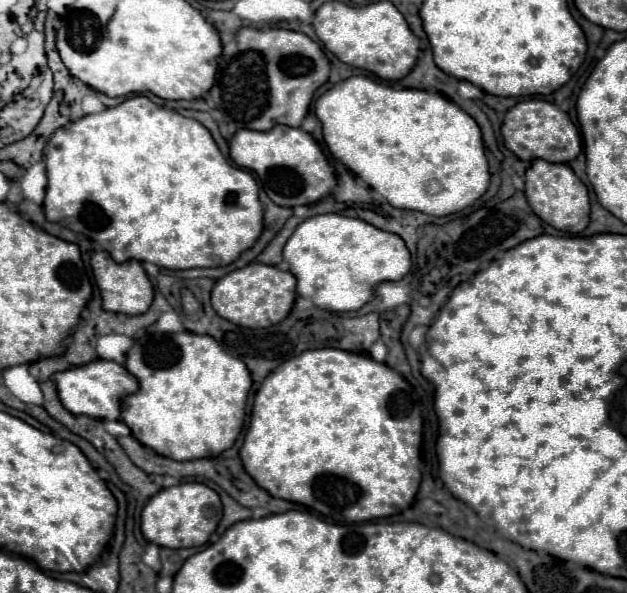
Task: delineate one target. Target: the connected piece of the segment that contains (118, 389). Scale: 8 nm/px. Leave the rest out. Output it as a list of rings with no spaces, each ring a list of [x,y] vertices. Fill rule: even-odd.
[[[96,359],[84,367],[68,369],[54,375],[58,397],[66,409],[74,415],[90,415],[96,419],[120,419],[120,403],[126,395],[132,395],[138,391],[138,381],[132,373],[126,371],[124,365],[118,365],[116,361],[104,361]]]

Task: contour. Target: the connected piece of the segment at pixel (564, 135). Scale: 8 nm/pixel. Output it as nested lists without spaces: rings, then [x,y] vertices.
[[[526,99],[508,109],[502,123],[504,145],[522,161],[544,159],[548,163],[570,163],[583,150],[582,139],[570,117],[544,99]]]

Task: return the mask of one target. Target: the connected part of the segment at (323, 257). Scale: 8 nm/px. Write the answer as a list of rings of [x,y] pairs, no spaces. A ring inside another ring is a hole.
[[[328,213],[302,221],[288,243],[284,259],[298,281],[298,295],[312,299],[326,311],[358,311],[372,299],[374,285],[382,281],[400,281],[410,271],[410,251],[396,233],[386,233],[374,225]]]

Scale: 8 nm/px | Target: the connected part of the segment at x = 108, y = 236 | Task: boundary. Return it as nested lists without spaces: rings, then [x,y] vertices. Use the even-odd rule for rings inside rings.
[[[136,95],[126,99],[124,103],[116,107],[108,107],[100,113],[86,115],[82,119],[76,119],[68,123],[66,127],[60,127],[48,141],[48,153],[44,157],[46,173],[48,173],[48,187],[46,187],[46,199],[44,199],[44,213],[48,221],[60,223],[72,231],[78,231],[86,235],[88,239],[96,241],[102,249],[106,249],[114,261],[122,263],[128,259],[154,263],[164,269],[194,269],[194,267],[224,267],[236,261],[244,251],[248,251],[256,239],[262,233],[264,227],[264,211],[262,203],[258,199],[258,183],[252,177],[250,171],[244,171],[240,167],[234,167],[226,161],[226,157],[220,153],[218,145],[214,143],[210,131],[200,125],[196,119],[188,119],[176,111],[166,111],[162,107],[156,107],[148,97]]]

